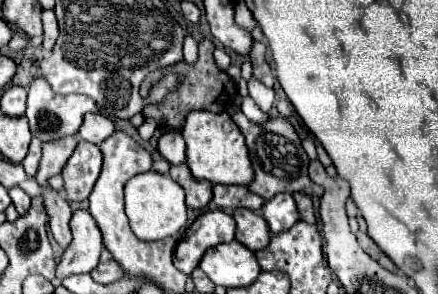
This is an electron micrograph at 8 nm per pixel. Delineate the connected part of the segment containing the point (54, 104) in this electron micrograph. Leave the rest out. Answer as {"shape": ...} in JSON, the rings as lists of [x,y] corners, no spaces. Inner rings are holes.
{"shape":[[[44,78],[32,80],[32,84],[28,88],[26,118],[30,122],[32,136],[40,138],[42,142],[56,140],[56,138],[68,136],[68,134],[76,134],[86,112],[98,112],[98,106],[96,106],[96,102],[92,98],[88,98],[88,96],[76,96],[76,94],[74,96],[60,96],[60,94],[52,92],[50,84]]]}

